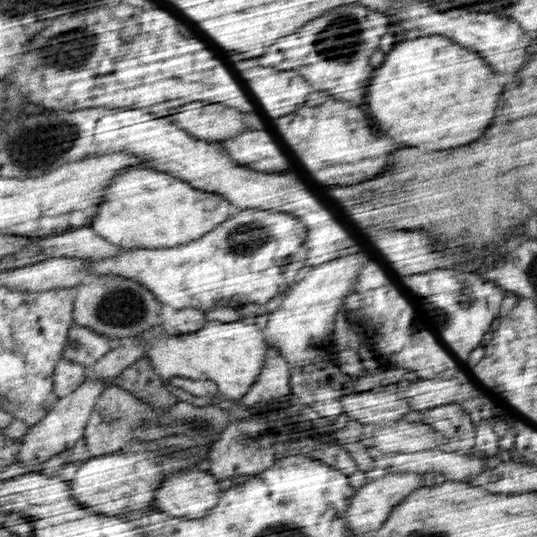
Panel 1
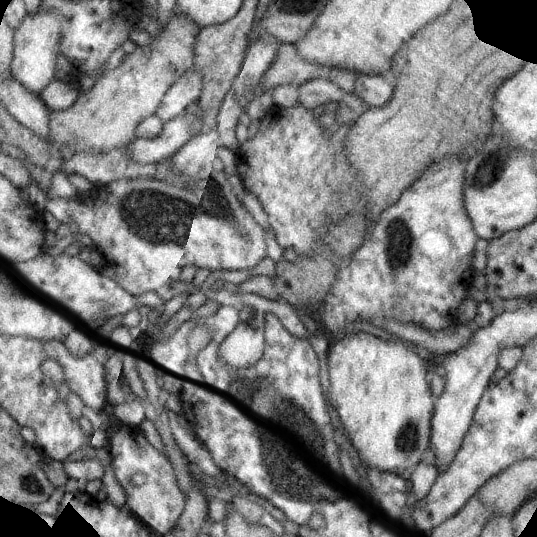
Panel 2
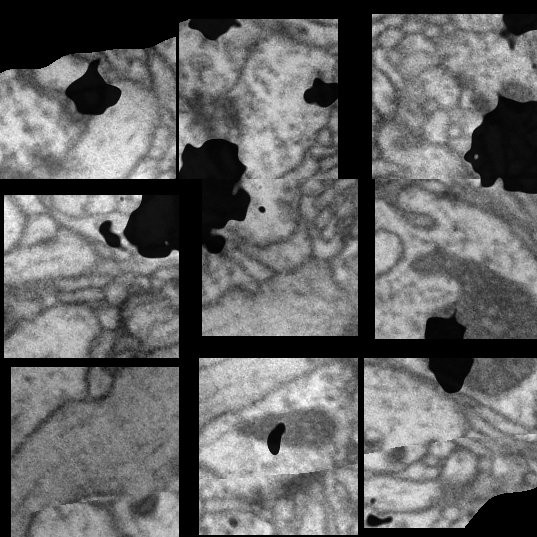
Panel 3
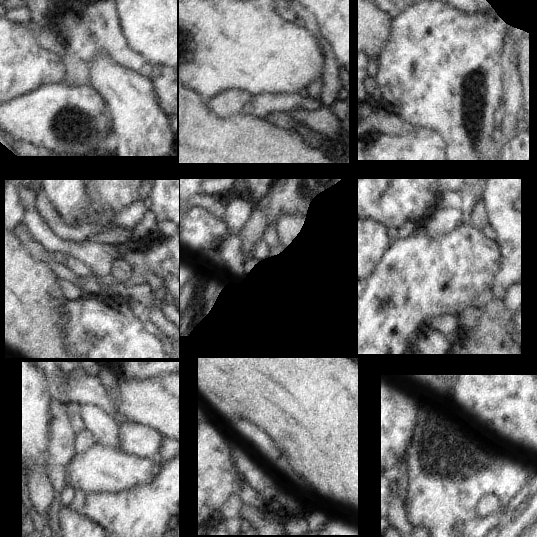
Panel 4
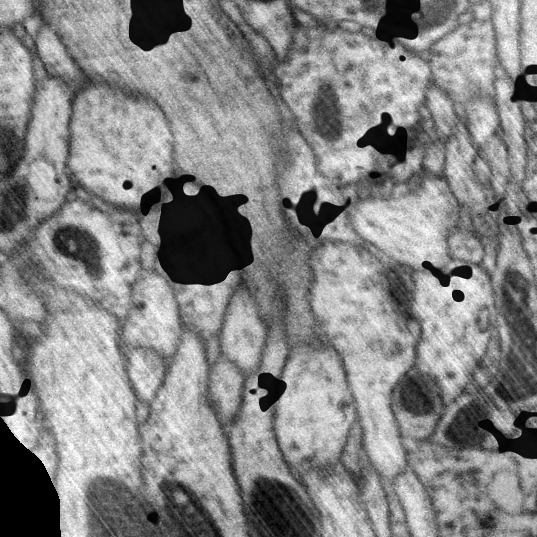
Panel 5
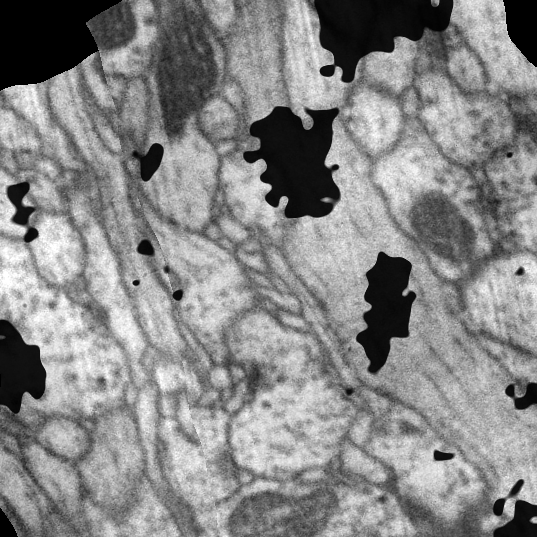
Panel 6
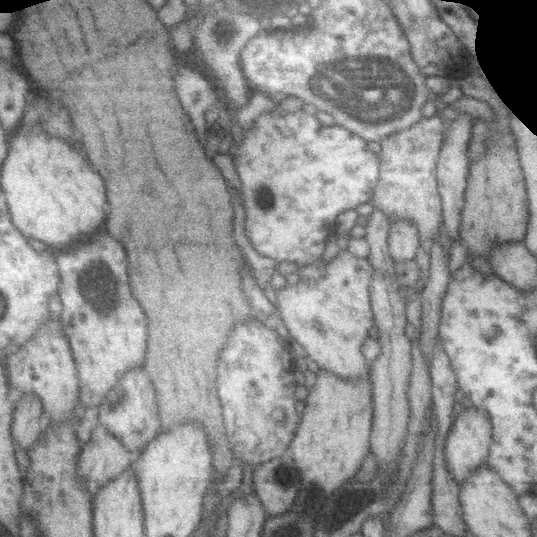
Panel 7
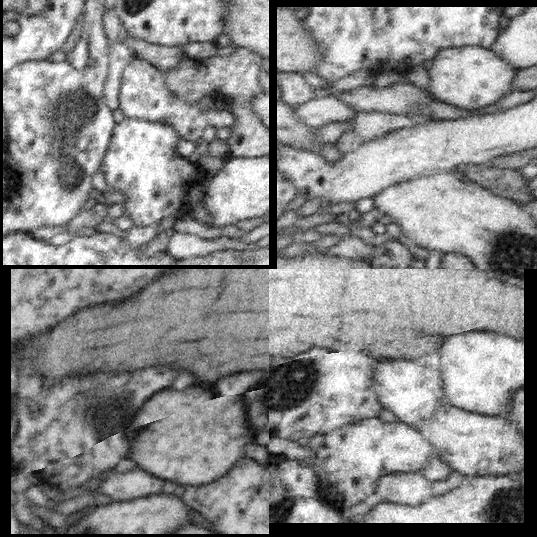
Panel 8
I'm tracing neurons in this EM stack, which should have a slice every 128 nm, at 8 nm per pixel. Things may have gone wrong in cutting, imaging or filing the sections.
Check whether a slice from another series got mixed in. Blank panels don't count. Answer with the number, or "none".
none

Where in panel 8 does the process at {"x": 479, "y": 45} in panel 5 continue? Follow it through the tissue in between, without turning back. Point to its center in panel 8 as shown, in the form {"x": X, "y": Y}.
{"x": 238, "y": 78}

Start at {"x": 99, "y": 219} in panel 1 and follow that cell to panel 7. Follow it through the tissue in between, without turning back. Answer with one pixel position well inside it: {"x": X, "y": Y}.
{"x": 175, "y": 471}

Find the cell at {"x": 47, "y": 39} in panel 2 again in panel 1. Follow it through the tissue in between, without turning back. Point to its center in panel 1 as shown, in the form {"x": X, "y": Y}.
{"x": 363, "y": 514}

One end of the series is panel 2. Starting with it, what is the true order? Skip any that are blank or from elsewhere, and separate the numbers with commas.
2, 3, 4, 8, 6, 7, 5, 1

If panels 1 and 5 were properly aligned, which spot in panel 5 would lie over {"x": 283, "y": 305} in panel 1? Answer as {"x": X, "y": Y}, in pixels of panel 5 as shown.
{"x": 382, "y": 244}

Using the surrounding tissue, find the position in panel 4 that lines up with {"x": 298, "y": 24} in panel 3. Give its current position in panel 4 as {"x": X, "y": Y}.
{"x": 484, "y": 153}

